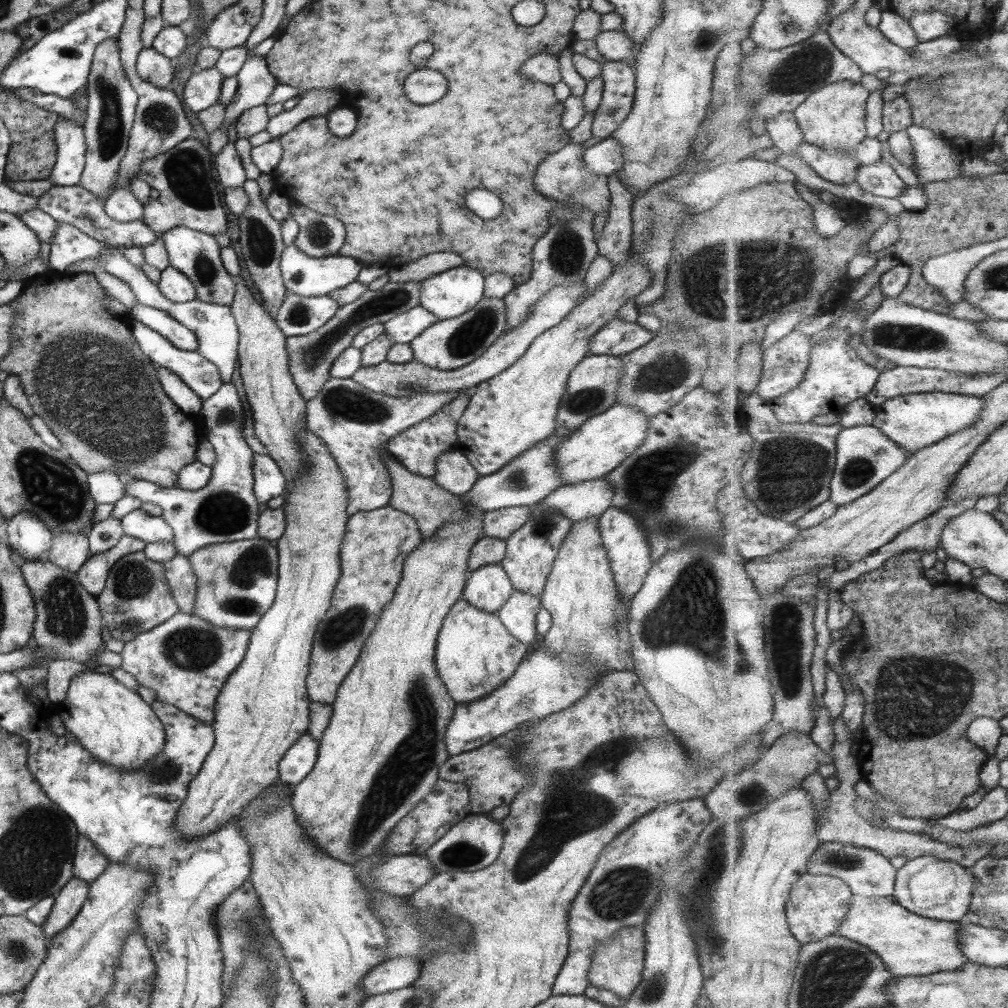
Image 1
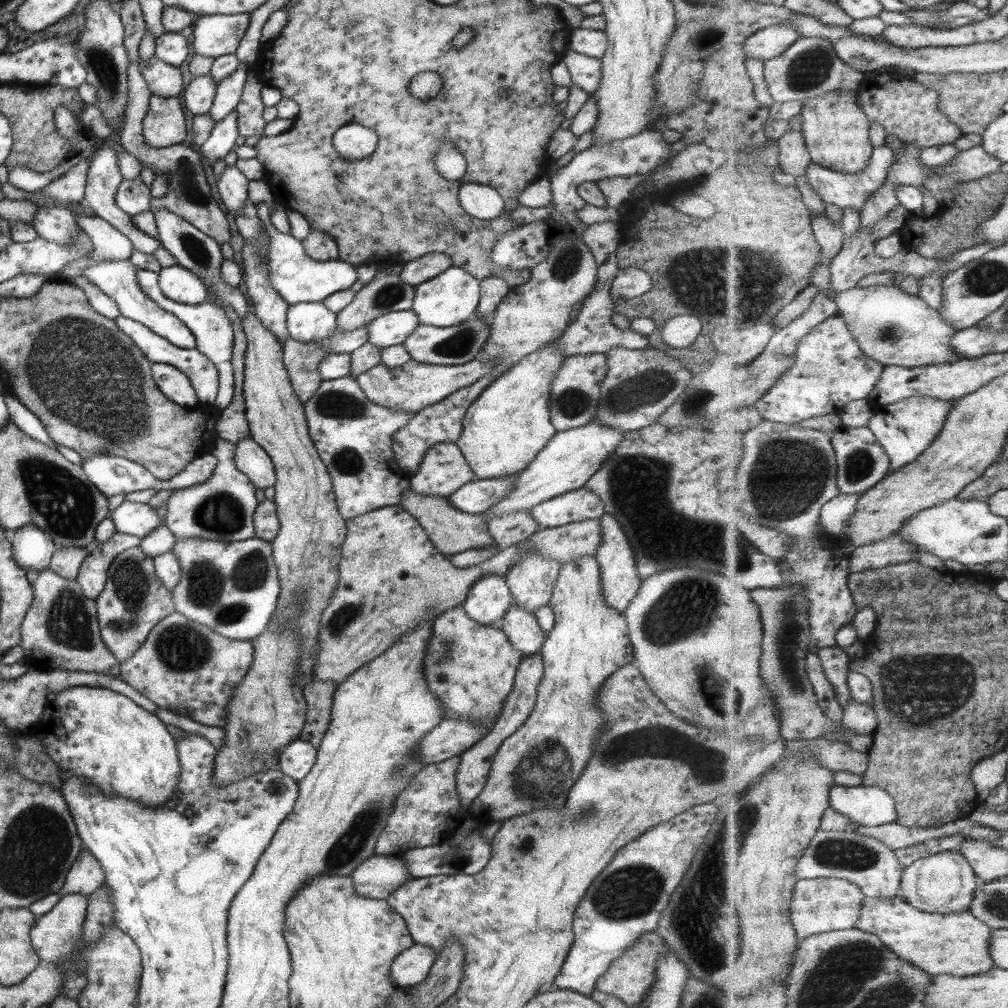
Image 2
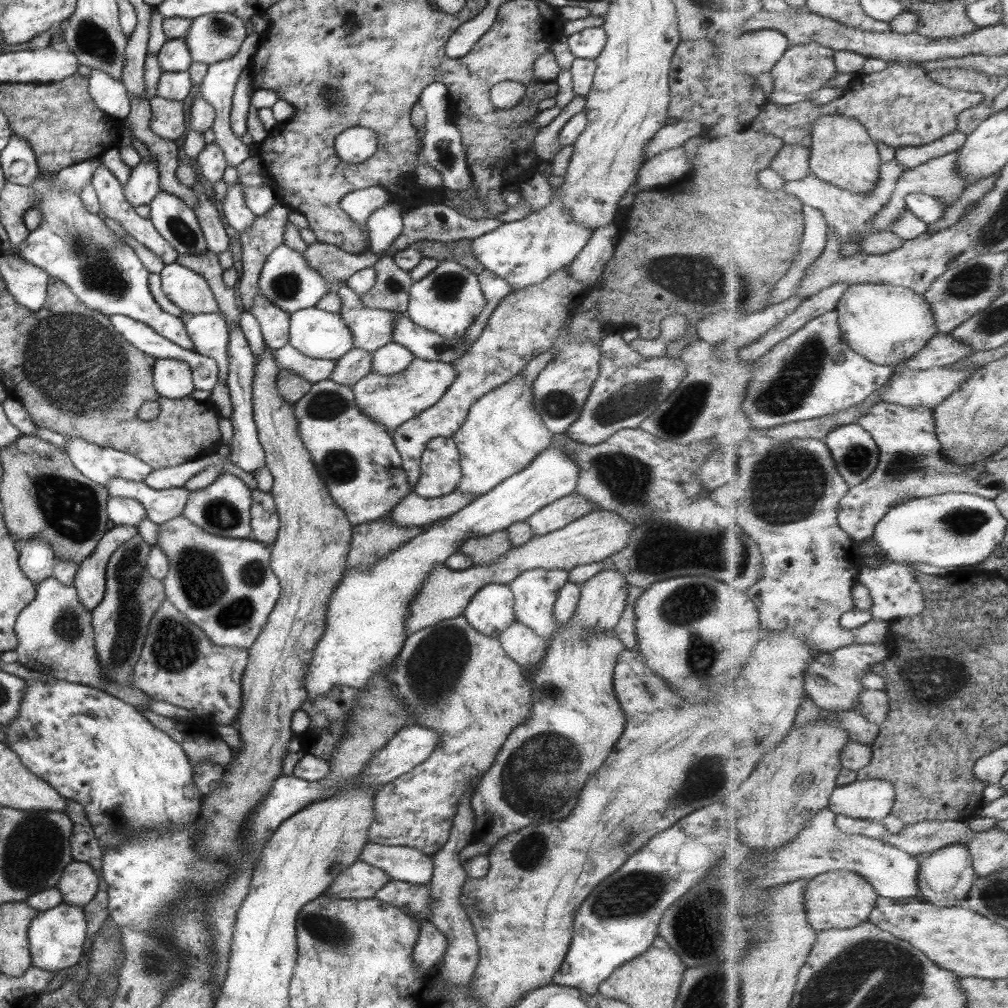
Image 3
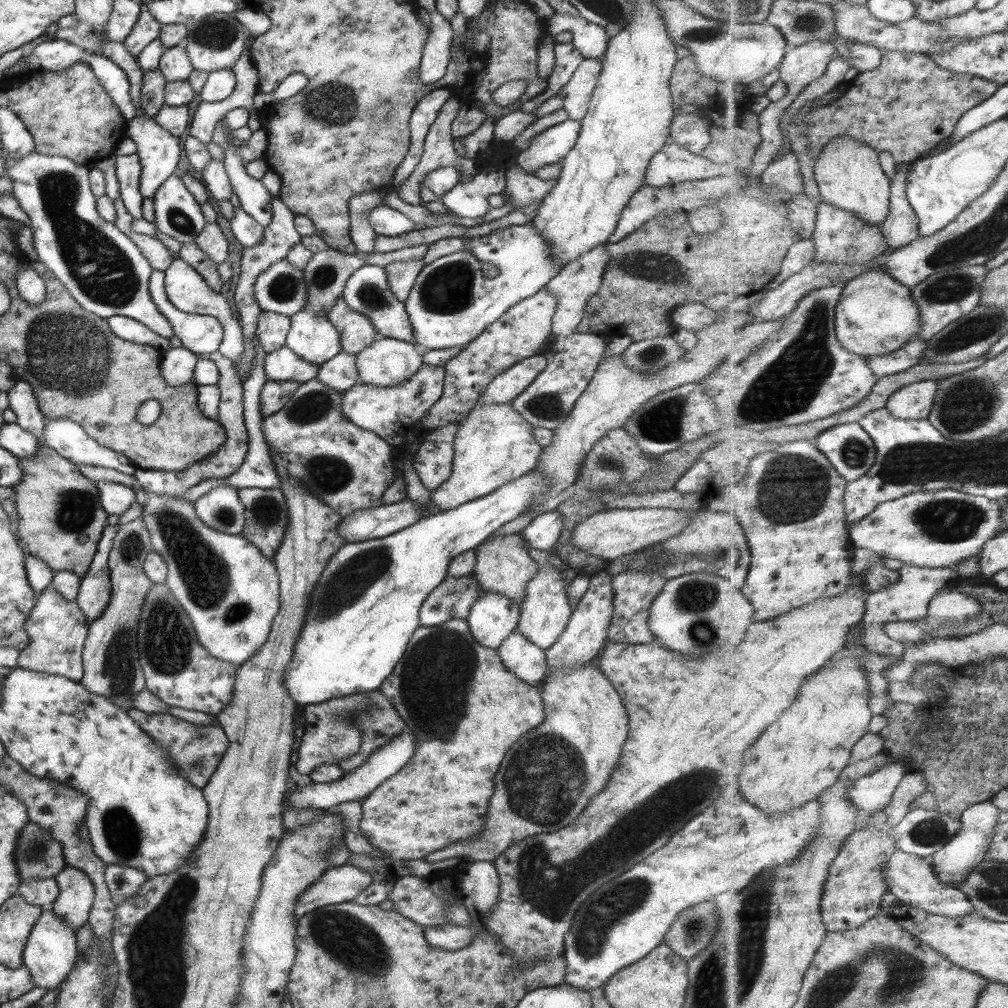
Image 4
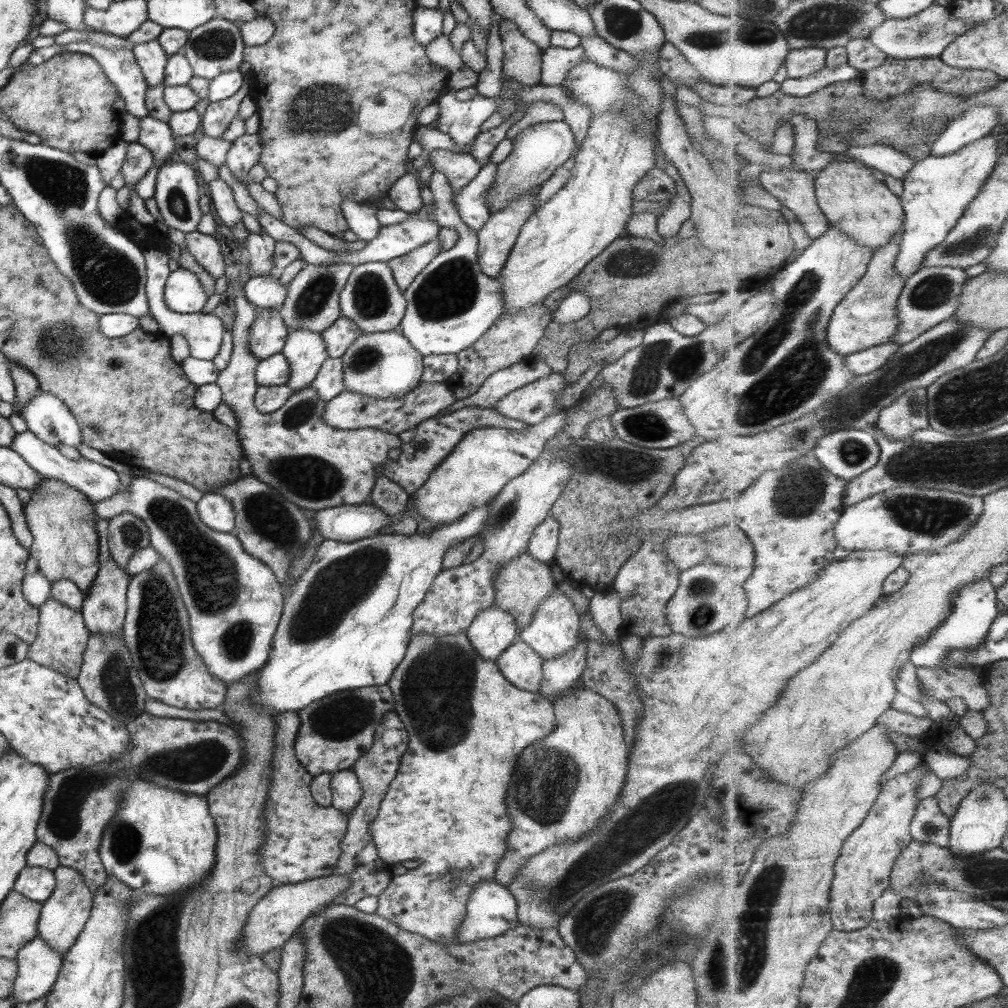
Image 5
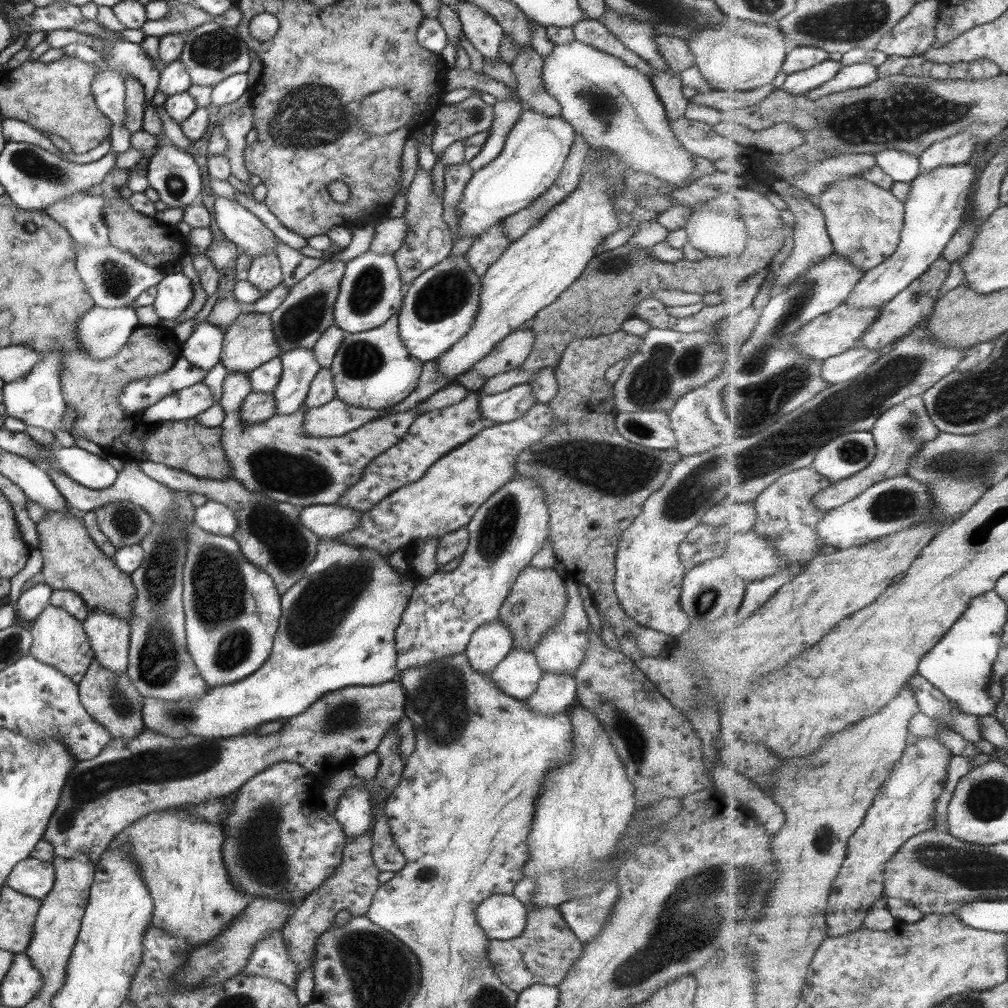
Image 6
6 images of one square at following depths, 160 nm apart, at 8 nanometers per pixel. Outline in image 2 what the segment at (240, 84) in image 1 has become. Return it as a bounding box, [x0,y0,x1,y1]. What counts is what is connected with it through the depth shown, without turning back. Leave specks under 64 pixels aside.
[199,112,239,167]

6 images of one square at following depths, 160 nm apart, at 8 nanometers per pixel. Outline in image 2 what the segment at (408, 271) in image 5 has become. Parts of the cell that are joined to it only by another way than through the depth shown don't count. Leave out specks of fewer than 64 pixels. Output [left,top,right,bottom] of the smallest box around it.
[335,269,414,331]

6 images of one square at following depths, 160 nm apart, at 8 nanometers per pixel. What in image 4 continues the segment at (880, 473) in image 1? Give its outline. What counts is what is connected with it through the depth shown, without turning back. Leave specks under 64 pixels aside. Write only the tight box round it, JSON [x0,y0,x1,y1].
[816,422,876,482]

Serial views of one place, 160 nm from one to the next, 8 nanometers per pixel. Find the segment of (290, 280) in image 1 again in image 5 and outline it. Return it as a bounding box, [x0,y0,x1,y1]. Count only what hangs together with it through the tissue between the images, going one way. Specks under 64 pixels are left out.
[242,273,287,308]

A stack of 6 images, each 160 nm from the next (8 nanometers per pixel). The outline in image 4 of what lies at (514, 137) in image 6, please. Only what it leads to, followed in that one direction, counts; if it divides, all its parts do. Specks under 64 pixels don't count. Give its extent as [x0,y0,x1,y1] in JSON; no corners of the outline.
[515,119,580,174]

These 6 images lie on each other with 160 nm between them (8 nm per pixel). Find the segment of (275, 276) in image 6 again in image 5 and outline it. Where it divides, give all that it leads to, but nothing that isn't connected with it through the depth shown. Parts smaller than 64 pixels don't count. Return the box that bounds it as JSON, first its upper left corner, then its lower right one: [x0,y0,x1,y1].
[243,231,274,276]

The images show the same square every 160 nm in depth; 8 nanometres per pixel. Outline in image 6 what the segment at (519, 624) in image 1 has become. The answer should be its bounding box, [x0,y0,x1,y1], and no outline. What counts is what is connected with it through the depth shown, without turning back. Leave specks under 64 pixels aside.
[487,648,542,701]

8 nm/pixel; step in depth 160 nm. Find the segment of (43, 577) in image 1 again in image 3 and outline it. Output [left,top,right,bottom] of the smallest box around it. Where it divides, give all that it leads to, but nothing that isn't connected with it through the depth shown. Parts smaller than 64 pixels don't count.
[13,577,149,708]

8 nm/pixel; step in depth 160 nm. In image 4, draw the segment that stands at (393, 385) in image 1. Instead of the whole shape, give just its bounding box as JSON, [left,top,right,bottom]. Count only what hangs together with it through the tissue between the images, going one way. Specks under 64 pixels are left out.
[341,364,444,452]

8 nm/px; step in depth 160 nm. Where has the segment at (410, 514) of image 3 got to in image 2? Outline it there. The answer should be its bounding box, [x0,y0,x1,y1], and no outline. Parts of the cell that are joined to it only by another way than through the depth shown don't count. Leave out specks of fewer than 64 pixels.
[448,474,517,515]

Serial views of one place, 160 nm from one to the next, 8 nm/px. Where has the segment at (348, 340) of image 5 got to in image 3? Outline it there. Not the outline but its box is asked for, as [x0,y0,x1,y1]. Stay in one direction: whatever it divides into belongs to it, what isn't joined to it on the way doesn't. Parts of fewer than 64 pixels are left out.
[335,284,398,353]

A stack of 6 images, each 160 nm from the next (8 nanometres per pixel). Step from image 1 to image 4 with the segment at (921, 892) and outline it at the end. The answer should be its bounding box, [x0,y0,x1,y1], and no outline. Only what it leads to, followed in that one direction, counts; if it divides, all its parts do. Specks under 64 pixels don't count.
[929,800,1002,886]

